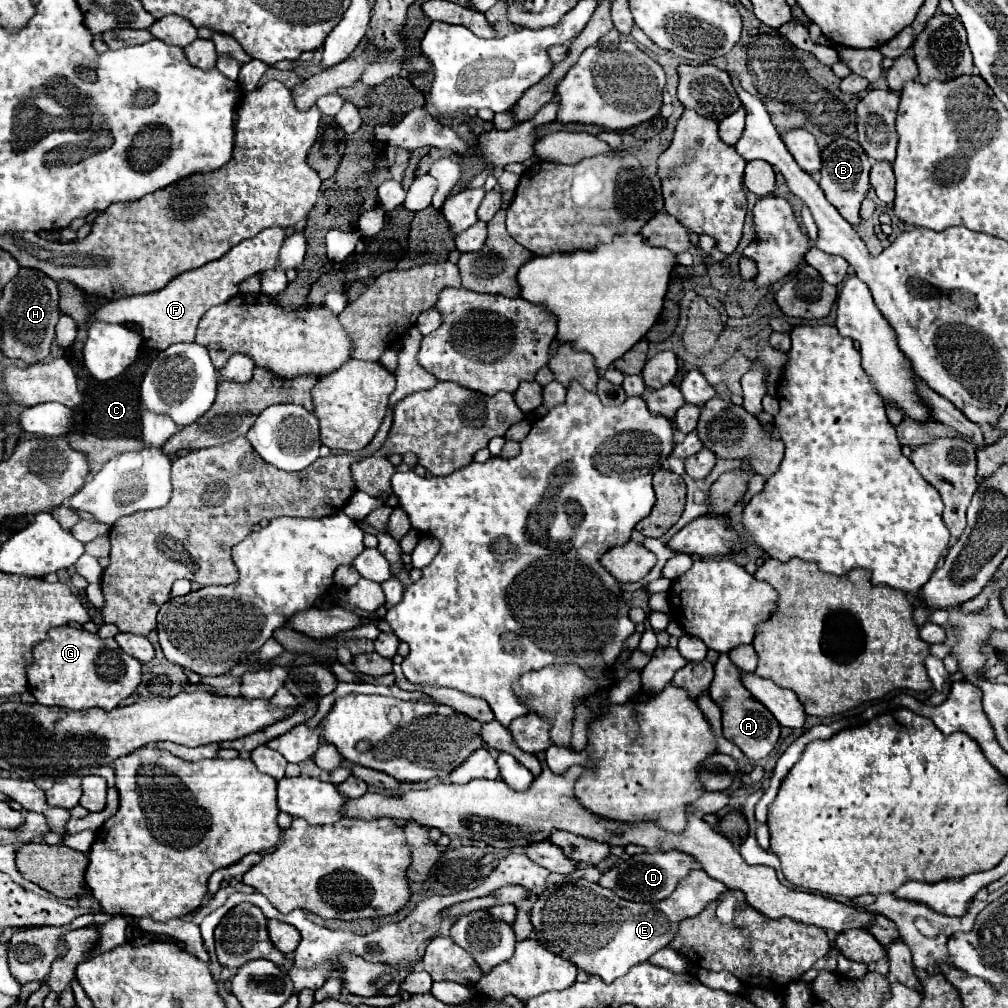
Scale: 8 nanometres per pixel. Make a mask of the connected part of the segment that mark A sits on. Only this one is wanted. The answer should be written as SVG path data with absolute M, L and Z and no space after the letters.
M720 654L716 666L714 666L714 680L710 684L710 698L718 704L722 710L722 734L734 742L748 758L760 760L772 752L772 748L778 742L778 722L776 718L758 702L752 698L752 694L742 686L740 670L730 662L726 654Z

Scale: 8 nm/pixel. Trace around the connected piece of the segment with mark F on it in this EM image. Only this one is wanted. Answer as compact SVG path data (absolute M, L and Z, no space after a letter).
M268 228L256 234L254 238L242 240L222 258L176 276L162 290L152 292L152 294L138 294L138 296L128 296L128 298L106 302L92 316L108 324L138 326L144 338L144 344L154 350L166 350L170 344L176 344L176 342L194 342L194 334L196 334L196 326L200 318L212 306L224 304L226 300L236 296L238 284L242 280L276 264L276 256L278 256L282 242L284 242L284 228Z

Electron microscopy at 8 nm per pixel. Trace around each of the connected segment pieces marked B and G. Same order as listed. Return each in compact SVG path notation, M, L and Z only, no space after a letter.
M836 138L834 142L830 142L830 146L826 146L822 150L822 178L820 178L820 188L824 190L826 198L830 200L830 204L834 204L838 208L838 212L850 222L850 224L860 224L860 204L870 188L868 182L868 172L870 172L872 160L866 156L864 148L852 140L852 138Z
M52 628L50 638L34 646L34 664L28 666L28 690L44 706L62 706L70 710L104 708L114 710L140 684L140 662L122 652L114 638L102 640L84 628Z

